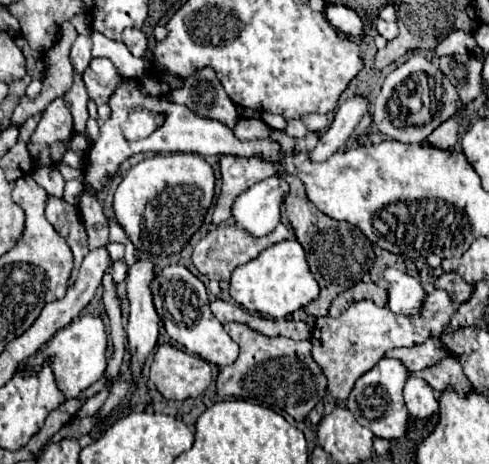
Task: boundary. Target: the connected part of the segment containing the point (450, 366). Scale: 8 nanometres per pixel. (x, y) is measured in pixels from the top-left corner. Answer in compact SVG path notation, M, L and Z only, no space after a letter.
M455 357L443 359L437 365L427 367L423 371L415 373L415 375L419 375L421 379L425 379L437 393L443 393L449 387L453 387L459 395L465 395L465 393L471 391L471 383L465 377L465 373L461 369L461 363Z

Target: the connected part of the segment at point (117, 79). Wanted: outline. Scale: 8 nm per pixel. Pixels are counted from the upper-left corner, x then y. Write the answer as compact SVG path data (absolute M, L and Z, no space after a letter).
M91 59L89 67L83 71L83 81L87 85L89 99L103 105L121 85L121 75L109 59Z

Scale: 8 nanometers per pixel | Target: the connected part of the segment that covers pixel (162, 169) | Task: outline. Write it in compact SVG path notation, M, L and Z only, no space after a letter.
M193 153L155 155L127 171L115 191L113 211L139 255L149 259L177 255L201 227L213 201L213 185L213 169L203 157Z

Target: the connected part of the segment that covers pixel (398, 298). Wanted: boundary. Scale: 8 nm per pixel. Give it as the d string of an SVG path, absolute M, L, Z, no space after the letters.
M387 269L383 279L389 283L387 307L407 317L419 317L423 311L425 297L427 297L425 287L411 275L397 269Z

